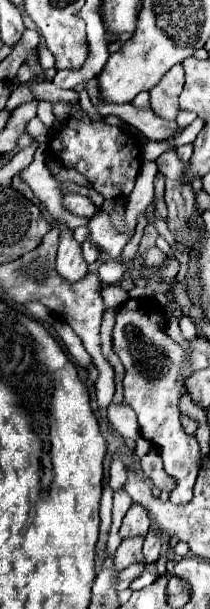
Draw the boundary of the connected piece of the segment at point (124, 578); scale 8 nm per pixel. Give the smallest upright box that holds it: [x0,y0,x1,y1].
[117,565,145,591]

